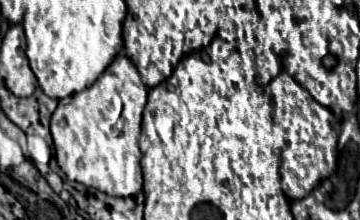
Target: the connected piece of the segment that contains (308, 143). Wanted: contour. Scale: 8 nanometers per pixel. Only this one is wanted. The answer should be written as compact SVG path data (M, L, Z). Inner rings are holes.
M281 71L276 79L265 87L264 91L272 99L274 113L274 137L280 153L280 168L278 173L282 175L284 194L290 201L306 197L314 185L320 179L326 179L332 173L332 157L338 141L338 131L334 127L334 115L330 109L322 107L314 97L300 87L286 71ZM332 129L334 129L334 141L332 141ZM332 147L332 151L328 151Z

